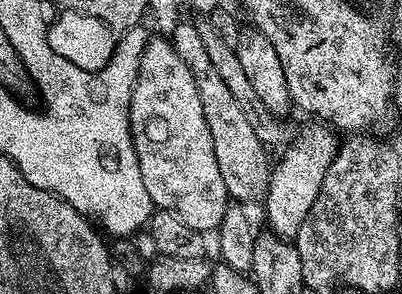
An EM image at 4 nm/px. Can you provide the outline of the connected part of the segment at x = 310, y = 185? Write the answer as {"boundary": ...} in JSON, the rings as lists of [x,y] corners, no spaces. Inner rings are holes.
{"boundary":[[[319,121],[309,124],[309,127],[301,129],[297,139],[295,136],[291,143],[283,148],[285,151],[280,164],[271,168],[268,192],[264,198],[269,230],[285,241],[295,240],[298,229],[321,192],[322,181],[326,181],[326,171],[330,169],[338,150],[338,135],[333,128]]]}

